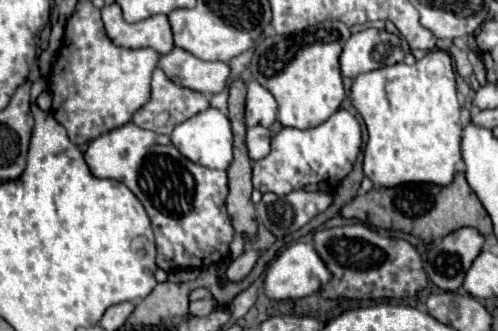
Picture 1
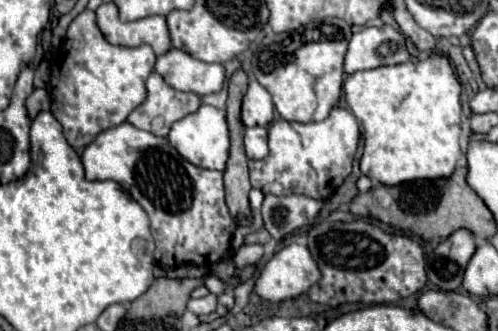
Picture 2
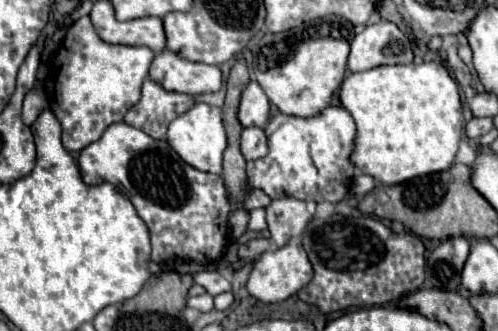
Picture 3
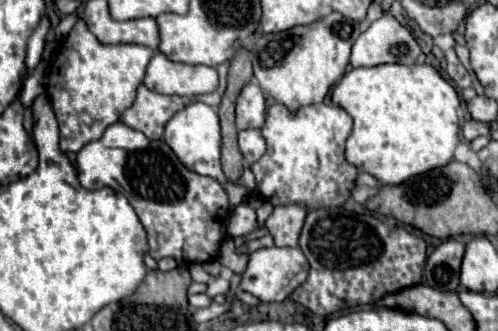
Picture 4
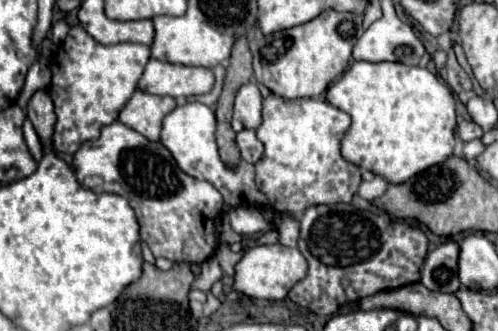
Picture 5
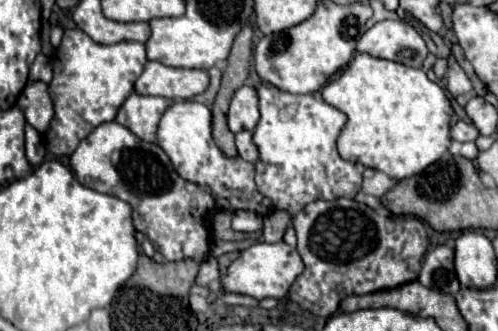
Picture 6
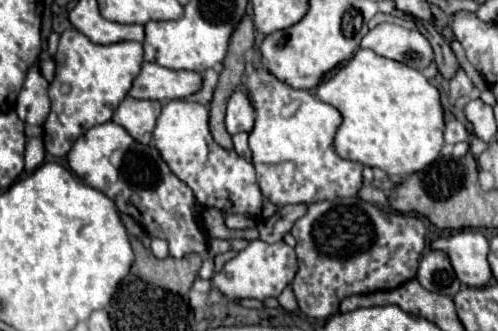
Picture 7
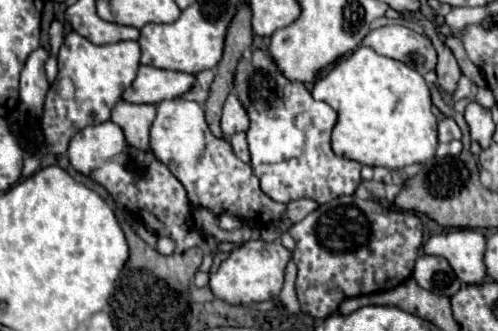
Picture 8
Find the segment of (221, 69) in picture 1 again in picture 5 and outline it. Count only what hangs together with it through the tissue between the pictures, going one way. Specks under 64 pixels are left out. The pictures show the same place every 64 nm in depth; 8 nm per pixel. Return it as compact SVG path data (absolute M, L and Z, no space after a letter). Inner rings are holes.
M150 58L138 82L138 88L148 94L188 98L208 94L214 86L214 74L202 66L182 66Z

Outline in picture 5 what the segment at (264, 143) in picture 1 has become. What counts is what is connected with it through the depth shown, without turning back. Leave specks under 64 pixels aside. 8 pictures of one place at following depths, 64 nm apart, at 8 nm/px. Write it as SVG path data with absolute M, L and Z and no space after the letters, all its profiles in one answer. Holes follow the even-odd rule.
M244 130L244 132L238 132L236 136L236 144L240 148L240 154L246 162L250 164L256 164L262 154L264 154L264 146L260 144L260 140L256 138L256 132L254 130Z

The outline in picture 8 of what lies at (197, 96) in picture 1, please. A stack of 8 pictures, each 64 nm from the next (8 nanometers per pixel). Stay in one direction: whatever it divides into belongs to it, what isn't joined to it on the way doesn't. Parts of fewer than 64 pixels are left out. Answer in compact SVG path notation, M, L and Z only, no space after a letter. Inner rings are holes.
M120 100L112 110L112 122L124 130L128 144L140 150L148 148L150 140L148 132L154 116L156 116L154 104L130 104L126 100Z

